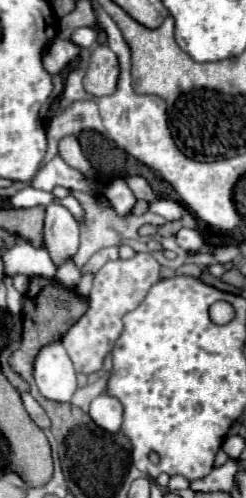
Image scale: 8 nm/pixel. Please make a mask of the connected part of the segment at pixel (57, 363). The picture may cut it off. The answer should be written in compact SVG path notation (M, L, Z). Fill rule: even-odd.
M61 341L47 343L35 357L33 379L41 395L51 401L71 401L77 381L73 363Z

